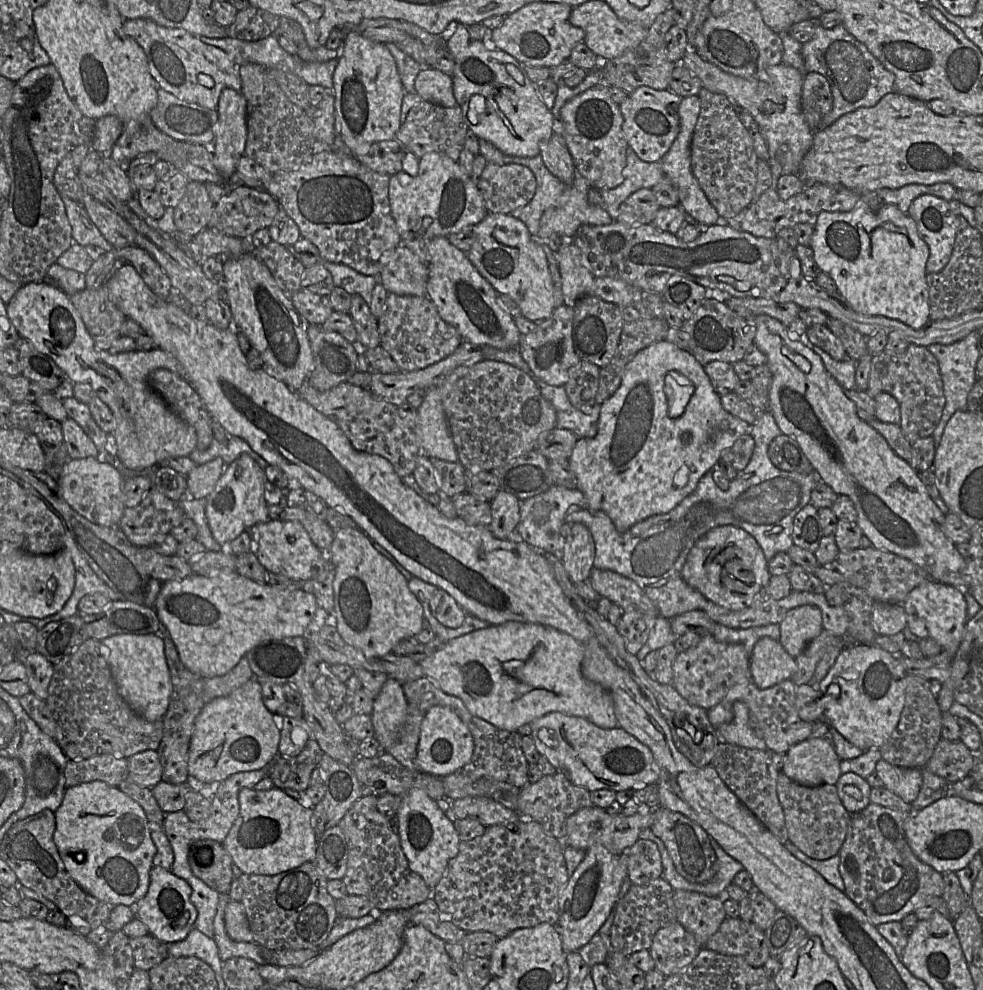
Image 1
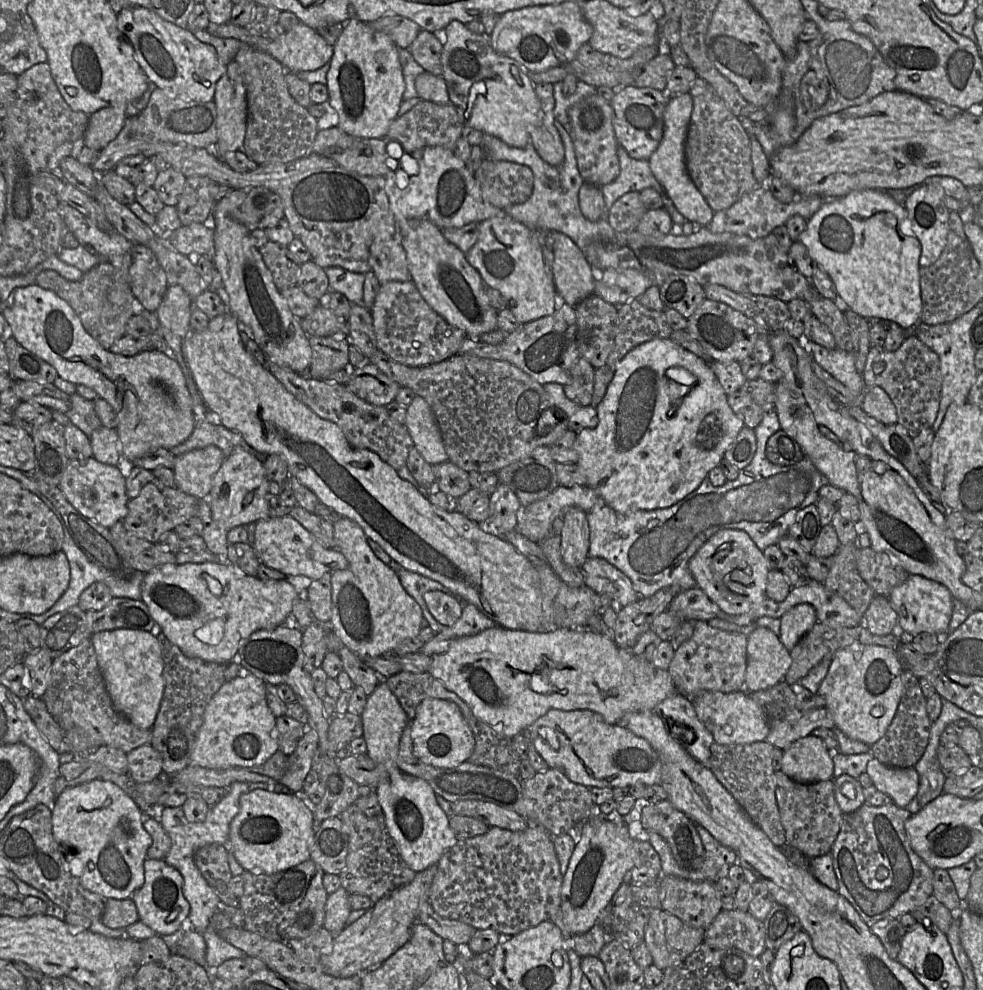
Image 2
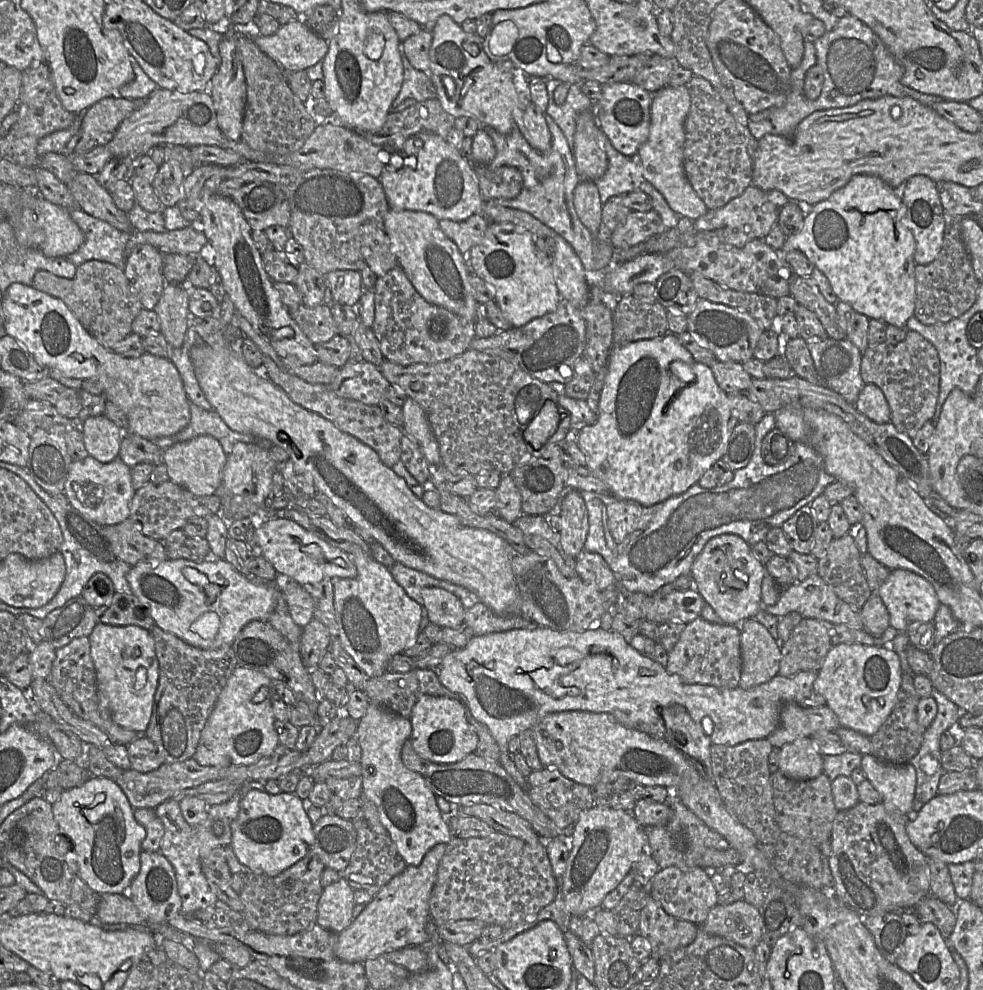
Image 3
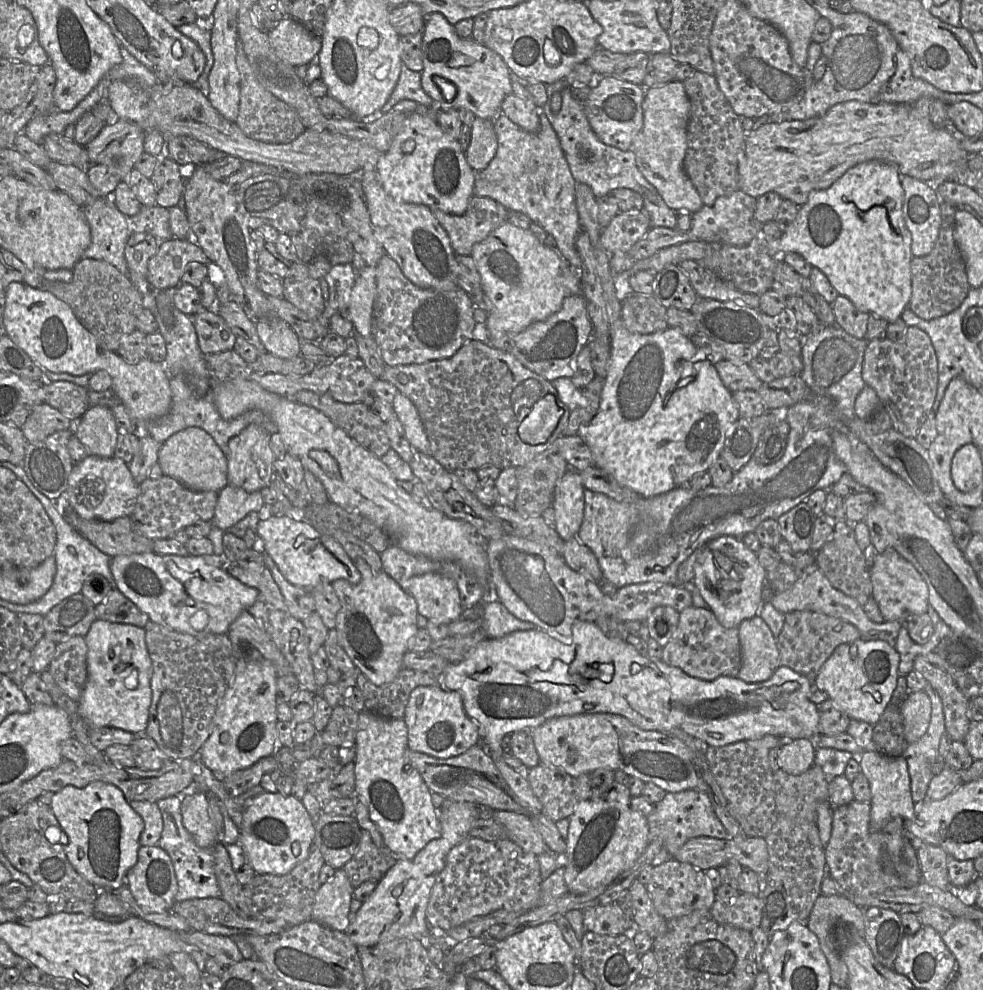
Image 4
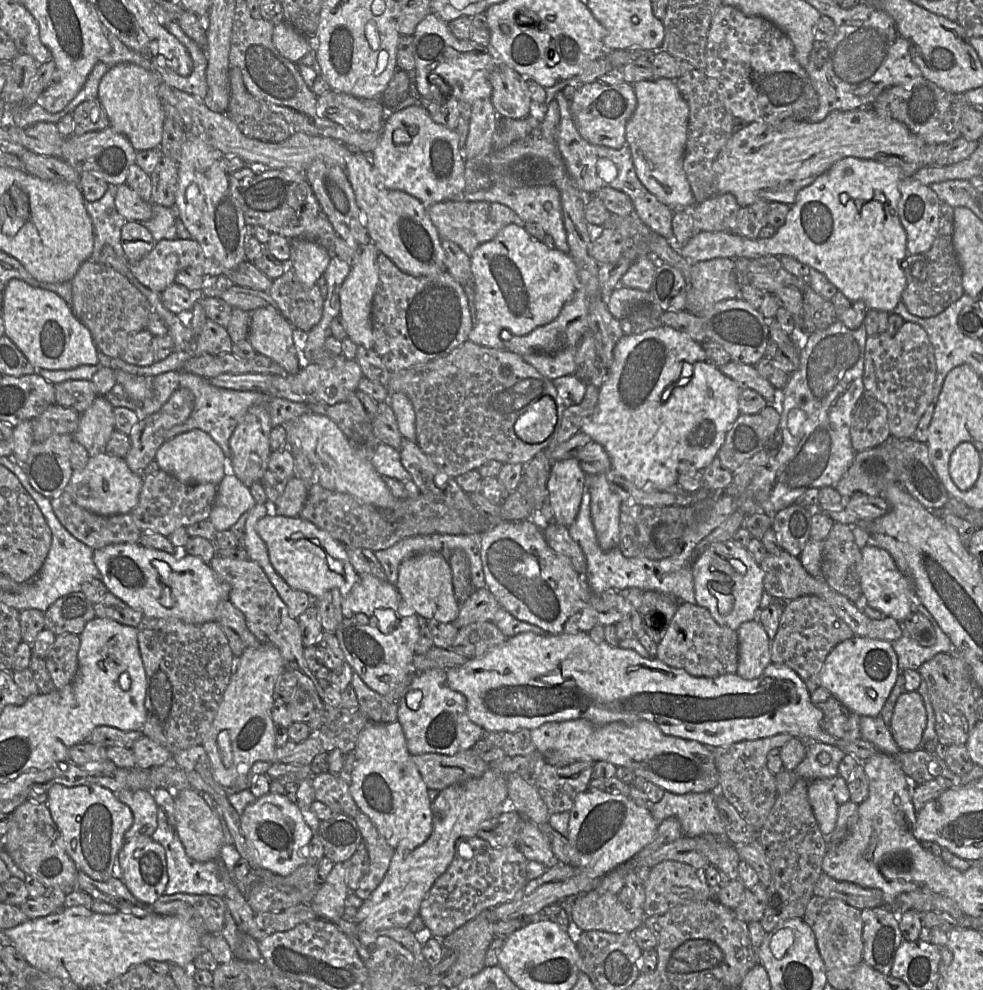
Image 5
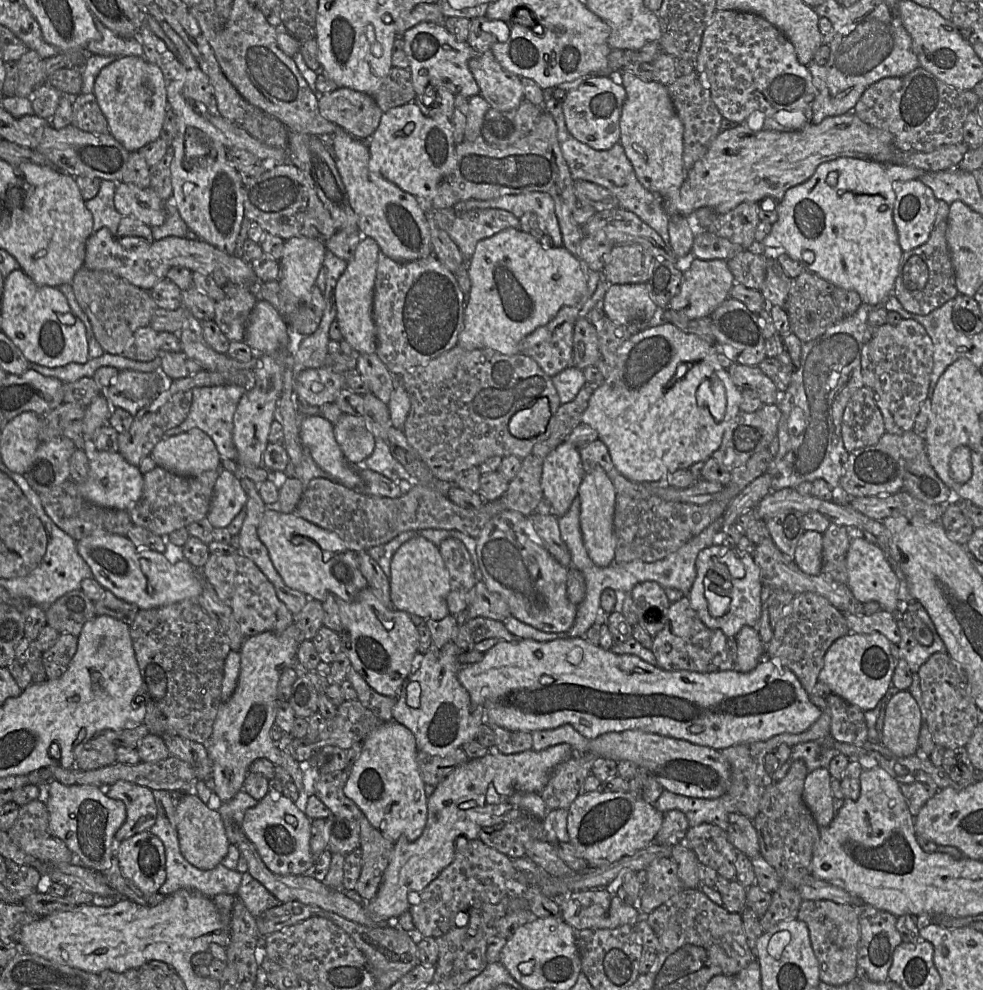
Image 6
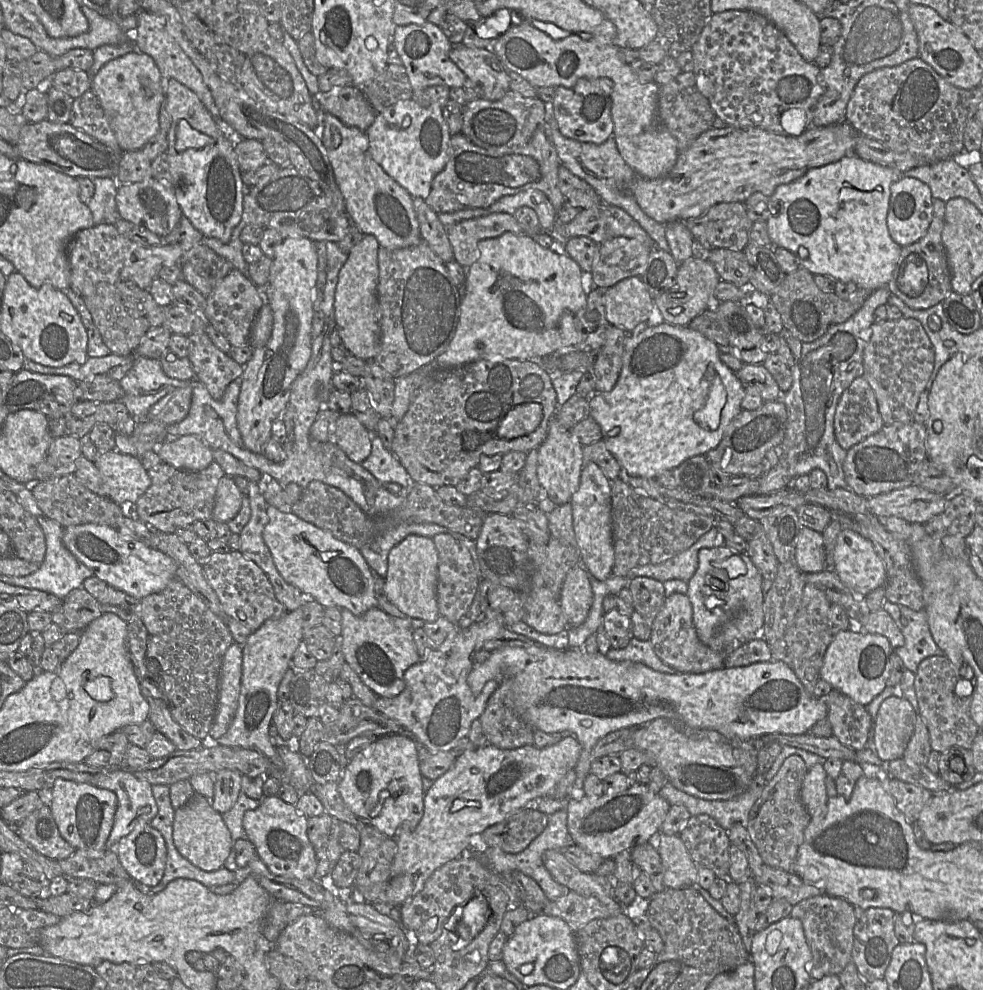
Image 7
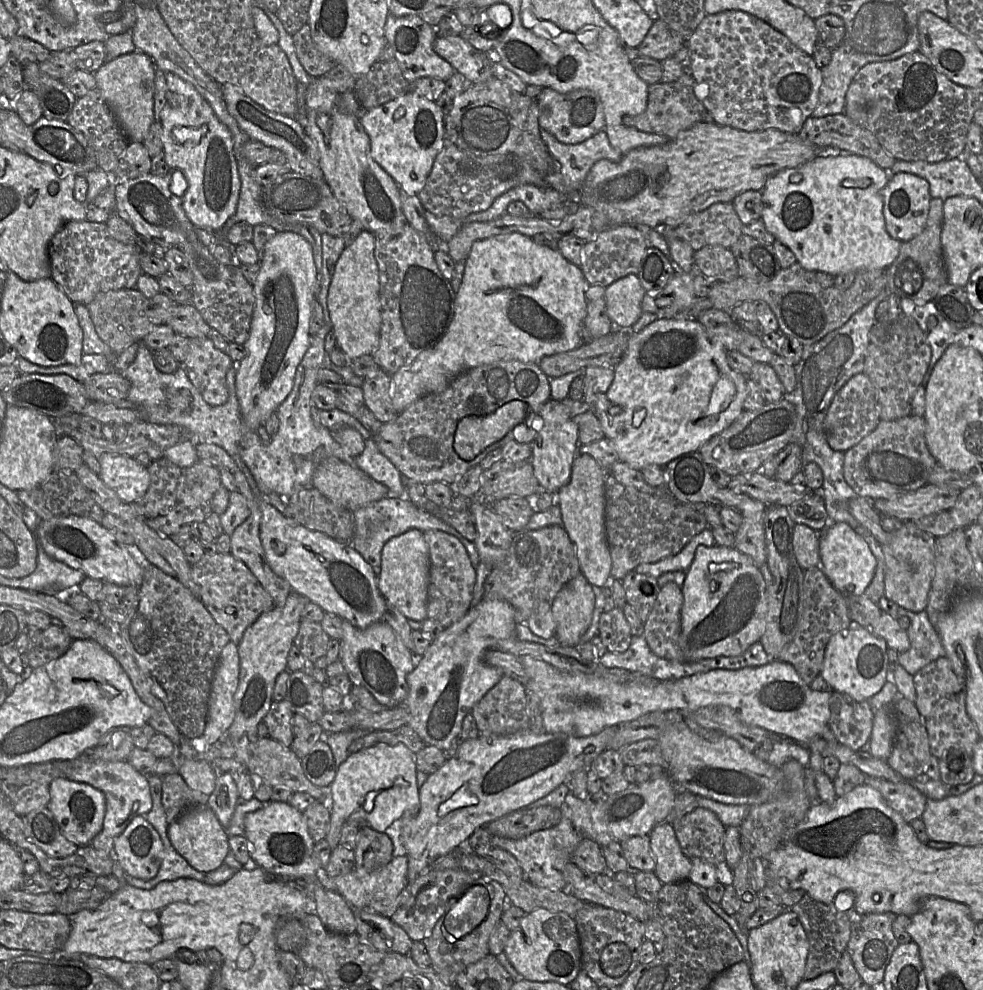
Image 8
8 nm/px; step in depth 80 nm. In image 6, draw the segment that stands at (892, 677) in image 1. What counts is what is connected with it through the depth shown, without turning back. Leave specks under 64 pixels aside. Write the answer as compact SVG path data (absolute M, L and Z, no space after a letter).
M880 633L849 634L838 638L827 650L824 664L818 675L818 681L826 684L832 693L840 696L850 704L860 708L863 712L874 709L892 685L892 677L896 660L891 653L890 641Z

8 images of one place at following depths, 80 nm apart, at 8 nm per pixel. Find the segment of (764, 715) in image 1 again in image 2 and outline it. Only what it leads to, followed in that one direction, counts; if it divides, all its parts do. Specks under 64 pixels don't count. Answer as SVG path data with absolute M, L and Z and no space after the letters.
M784 680L770 688L749 694L753 700L764 708L767 714L769 733L765 741L775 748L786 749L792 742L811 735L816 728L835 728L834 720L827 708L815 708L807 711L798 709L793 687Z

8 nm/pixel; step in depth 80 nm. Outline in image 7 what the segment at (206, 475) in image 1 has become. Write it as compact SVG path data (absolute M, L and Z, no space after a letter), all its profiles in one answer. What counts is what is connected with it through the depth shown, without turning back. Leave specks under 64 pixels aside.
M195 435L167 440L157 448L162 462L185 471L201 471L213 461L213 449Z

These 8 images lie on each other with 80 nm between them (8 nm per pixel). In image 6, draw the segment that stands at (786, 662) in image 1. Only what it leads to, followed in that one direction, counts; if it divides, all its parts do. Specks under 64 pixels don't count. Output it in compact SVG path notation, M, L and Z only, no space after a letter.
M743 626L736 635L737 651L735 669L752 671L765 657L766 645L762 642L758 627Z

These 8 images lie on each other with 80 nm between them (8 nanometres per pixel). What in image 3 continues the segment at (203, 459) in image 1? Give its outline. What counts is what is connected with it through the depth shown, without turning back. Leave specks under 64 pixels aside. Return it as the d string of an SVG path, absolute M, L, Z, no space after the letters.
M190 403L190 415L189 424L179 433L155 440L161 450L166 450L176 443L188 441L200 435L210 435L218 440L228 457L237 442L252 443L257 440L252 435L232 430L213 409L205 410Z

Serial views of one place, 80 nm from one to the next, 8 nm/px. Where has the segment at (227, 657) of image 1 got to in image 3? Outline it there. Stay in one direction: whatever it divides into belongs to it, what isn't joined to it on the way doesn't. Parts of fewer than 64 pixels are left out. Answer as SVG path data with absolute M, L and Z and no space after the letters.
M224 559L139 562L131 567L127 581L131 594L149 611L156 626L204 650L232 646L246 624L254 620L266 621L277 602L275 584L256 582Z

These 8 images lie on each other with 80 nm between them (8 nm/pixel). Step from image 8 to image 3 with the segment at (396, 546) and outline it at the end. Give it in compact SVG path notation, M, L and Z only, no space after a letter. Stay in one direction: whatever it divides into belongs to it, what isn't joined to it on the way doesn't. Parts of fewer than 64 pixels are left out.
M424 587L421 597L431 623L441 628L457 628L463 624L465 608L453 593L440 587Z

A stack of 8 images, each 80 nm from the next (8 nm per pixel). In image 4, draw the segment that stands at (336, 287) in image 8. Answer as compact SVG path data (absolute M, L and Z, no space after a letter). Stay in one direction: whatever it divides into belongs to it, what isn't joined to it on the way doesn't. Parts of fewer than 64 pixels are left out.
M366 265L357 274L346 309L354 332L363 337L372 336L371 317L375 293L376 267Z

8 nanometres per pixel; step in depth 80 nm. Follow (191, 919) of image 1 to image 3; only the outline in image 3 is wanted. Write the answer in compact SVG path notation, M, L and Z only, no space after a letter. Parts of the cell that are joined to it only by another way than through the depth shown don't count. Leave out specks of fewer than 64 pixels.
M140 852L140 870L123 893L130 898L141 916L150 924L167 924L181 914L181 898L173 866L160 852Z

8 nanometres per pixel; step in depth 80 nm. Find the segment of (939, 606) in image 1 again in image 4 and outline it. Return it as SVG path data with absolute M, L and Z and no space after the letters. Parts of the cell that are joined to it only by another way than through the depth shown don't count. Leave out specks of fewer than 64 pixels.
M894 549L871 553L869 574L872 584L871 597L876 601L885 621L898 621L901 626L914 616L925 614L929 607L928 587L918 571Z

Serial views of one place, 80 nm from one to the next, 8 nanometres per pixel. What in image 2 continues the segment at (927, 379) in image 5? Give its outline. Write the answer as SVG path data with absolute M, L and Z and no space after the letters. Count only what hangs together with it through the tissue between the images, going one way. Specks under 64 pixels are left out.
M908 332L906 339L896 351L887 351L884 347L871 347L862 377L865 389L879 386L889 395L896 408L897 423L907 430L911 438L933 426L941 399L940 360L939 356L915 334Z

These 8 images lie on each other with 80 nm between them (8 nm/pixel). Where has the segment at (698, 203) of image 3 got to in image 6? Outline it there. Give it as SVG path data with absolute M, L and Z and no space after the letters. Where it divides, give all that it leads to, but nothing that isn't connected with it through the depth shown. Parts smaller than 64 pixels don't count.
M623 70L613 71L610 77L615 83L621 83L626 91L619 123L619 143L638 180L643 187L660 197L679 189L687 176L683 166L684 128L669 97L667 86L654 80L643 81Z

